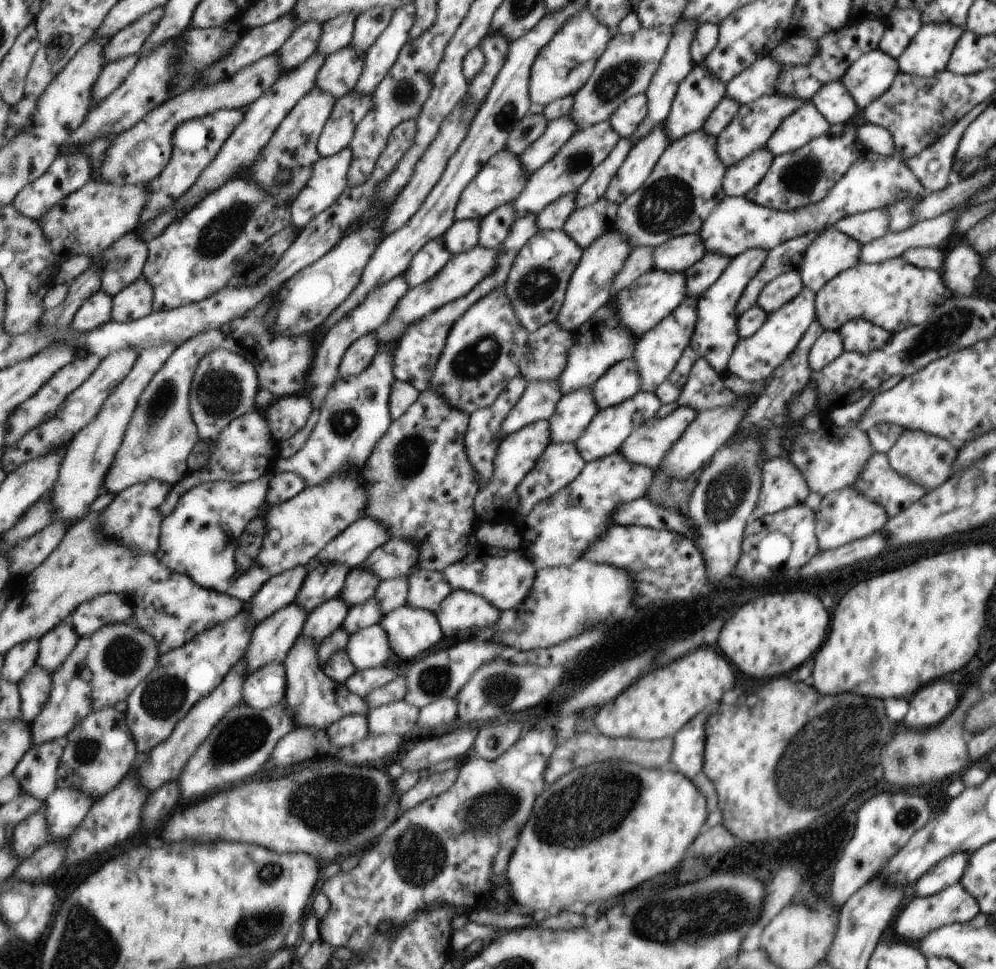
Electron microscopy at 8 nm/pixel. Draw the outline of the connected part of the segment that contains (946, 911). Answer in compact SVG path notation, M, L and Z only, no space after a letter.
M959 883L952 884L942 891L931 896L915 896L902 908L897 914L897 918L893 925L893 934L897 937L919 942L923 940L929 932L937 930L947 924L955 924L967 922L974 918L980 910L978 909L978 901L974 899Z

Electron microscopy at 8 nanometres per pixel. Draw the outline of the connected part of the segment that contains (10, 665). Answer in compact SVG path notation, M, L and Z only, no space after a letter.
M39 638L14 646L5 655L5 666L3 666L1 678L7 682L20 683L25 678L25 674L37 664L39 650L41 650L41 639Z

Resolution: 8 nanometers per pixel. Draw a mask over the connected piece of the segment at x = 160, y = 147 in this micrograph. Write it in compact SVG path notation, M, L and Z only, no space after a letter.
M269 54L243 68L231 76L229 80L209 84L205 88L197 86L194 89L183 92L175 98L170 98L159 108L152 110L138 122L133 128L115 135L111 140L111 146L107 150L107 158L99 172L92 172L92 179L97 182L112 182L113 184L147 184L159 176L173 156L173 134L183 122L195 118L203 118L211 112L217 112L221 108L239 109L241 106L249 106L260 96L263 96L283 76L285 70L279 66L281 54Z

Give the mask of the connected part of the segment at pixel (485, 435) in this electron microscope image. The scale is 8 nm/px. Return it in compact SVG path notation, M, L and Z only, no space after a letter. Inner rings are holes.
M515 376L511 379L509 386L505 388L498 395L497 399L494 399L494 403L487 408L479 408L478 411L473 412L469 415L469 426L466 428L465 434L465 447L466 447L466 457L467 462L473 466L479 480L477 480L478 486L485 486L493 474L493 456L495 456L495 451L497 450L497 445L501 444L501 440L497 438L499 436L499 426L503 422L503 418L507 416L507 412L515 406L515 402L519 400L522 392L525 392L525 385L527 380L521 378L521 376Z

